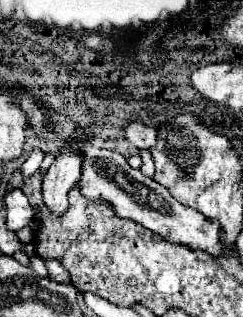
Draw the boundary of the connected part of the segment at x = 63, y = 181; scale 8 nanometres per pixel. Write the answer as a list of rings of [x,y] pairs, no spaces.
[[[70,144],[66,150],[58,152],[54,164],[48,168],[42,180],[44,206],[56,216],[62,216],[68,210],[68,192],[78,182],[82,168],[80,150],[80,144]]]

